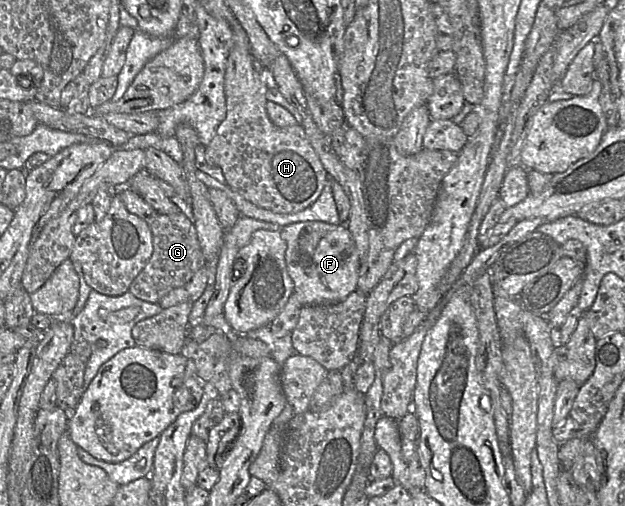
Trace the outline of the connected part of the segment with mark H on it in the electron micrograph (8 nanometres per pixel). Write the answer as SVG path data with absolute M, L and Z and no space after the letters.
M236 19L233 26L233 47L227 60L224 77L226 117L216 129L214 138L205 147L203 165L219 168L225 178L225 184L256 206L279 213L297 213L314 203L329 181L316 151L306 137L304 128L301 125L280 128L269 119L265 109L268 102L267 85L268 72L254 60L248 36Z

